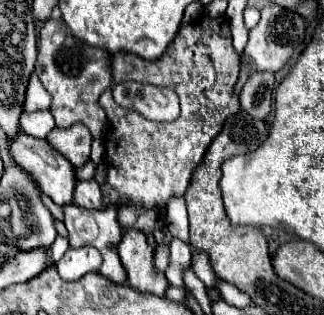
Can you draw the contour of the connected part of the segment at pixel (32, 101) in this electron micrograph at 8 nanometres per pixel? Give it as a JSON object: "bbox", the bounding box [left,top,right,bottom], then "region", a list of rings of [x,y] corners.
{"bbox":[26,74,52,112],"region":[[[32,74],[26,90],[26,112],[38,112],[38,110],[48,110],[52,102],[52,96],[44,90],[44,86],[38,82],[36,74]]]}

